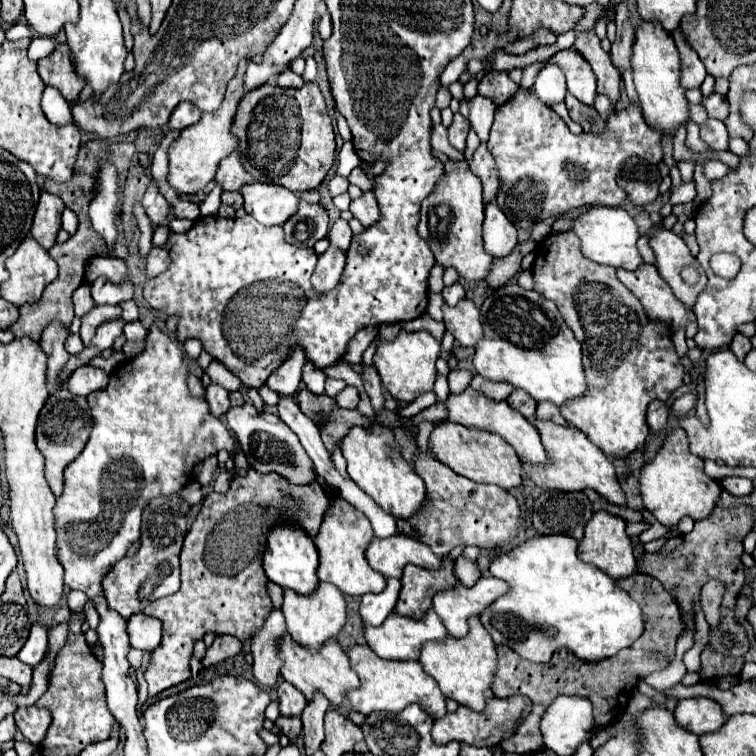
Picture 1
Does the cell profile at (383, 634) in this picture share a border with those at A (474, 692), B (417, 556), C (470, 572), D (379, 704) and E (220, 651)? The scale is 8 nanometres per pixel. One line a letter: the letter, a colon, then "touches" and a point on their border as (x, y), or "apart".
A: touches (432, 641)
B: apart
C: apart
D: touches (388, 658)
E: apart

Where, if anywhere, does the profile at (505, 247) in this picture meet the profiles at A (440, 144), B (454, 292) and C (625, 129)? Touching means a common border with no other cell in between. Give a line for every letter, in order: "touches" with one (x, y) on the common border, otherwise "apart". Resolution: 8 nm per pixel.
A: apart
B: apart
C: touches (504, 214)

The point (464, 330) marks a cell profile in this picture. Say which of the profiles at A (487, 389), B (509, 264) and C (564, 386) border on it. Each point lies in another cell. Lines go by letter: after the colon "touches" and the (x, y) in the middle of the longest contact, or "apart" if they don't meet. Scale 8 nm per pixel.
A: apart
B: apart
C: touches (481, 326)

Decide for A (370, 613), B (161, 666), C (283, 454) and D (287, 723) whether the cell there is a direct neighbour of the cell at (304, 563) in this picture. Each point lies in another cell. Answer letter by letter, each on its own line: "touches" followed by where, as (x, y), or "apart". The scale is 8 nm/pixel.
A: apart
B: touches (267, 539)
C: apart
D: apart

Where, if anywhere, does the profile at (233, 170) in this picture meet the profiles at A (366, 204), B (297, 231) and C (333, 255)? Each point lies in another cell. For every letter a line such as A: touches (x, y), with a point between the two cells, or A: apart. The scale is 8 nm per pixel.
A: apart
B: apart
C: apart

